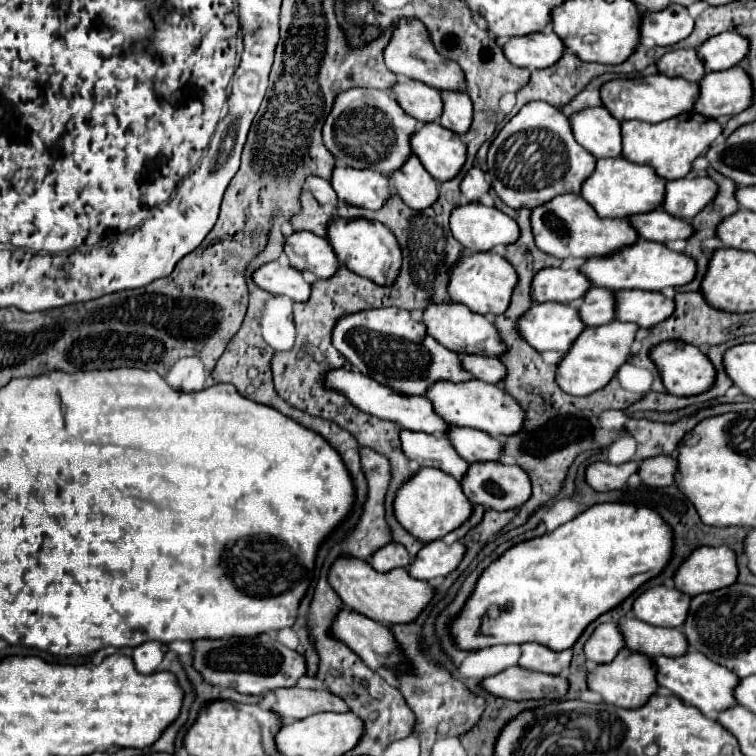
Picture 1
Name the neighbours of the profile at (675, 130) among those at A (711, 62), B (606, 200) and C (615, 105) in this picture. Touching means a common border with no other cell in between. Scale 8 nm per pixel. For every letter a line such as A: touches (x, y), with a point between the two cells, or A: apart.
A: apart
B: touches (644, 164)
C: touches (655, 122)

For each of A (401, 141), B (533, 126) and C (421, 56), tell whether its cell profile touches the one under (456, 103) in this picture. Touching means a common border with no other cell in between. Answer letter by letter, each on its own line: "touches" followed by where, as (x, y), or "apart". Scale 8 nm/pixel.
A: apart
B: apart
C: touches (450, 89)

